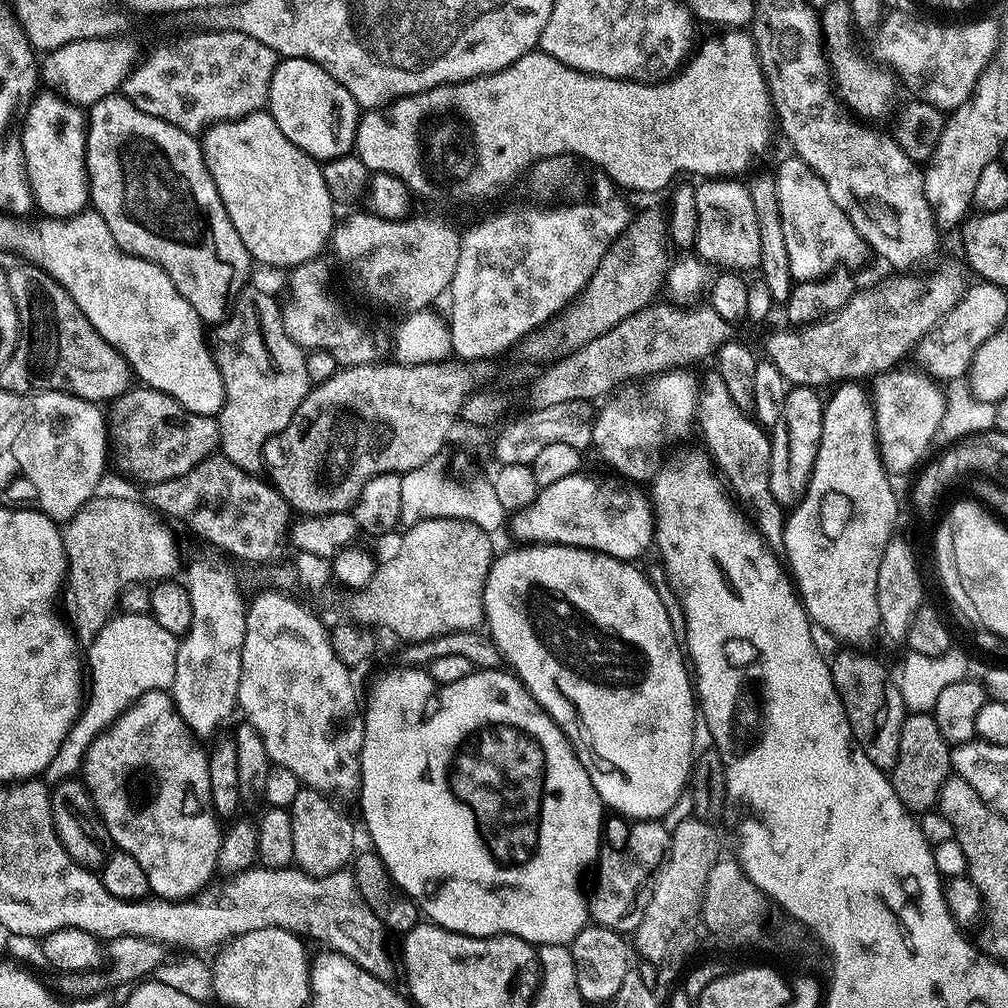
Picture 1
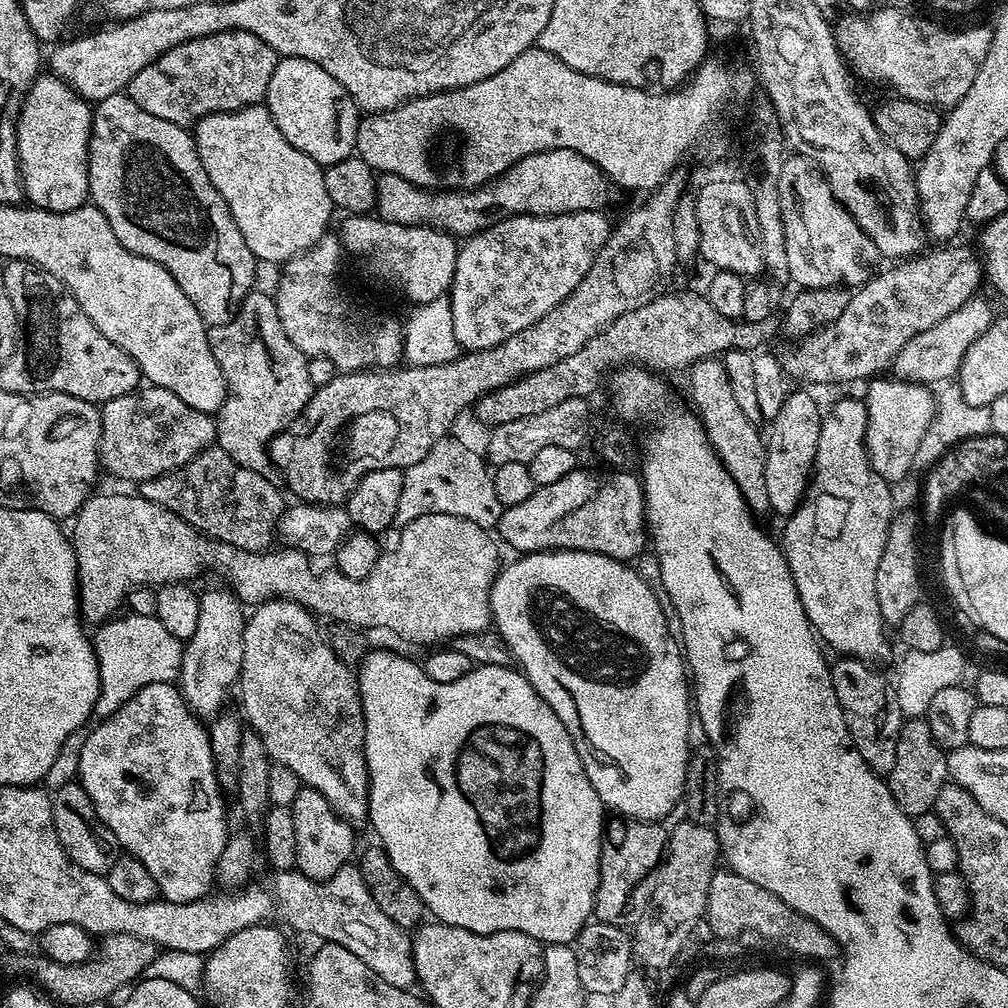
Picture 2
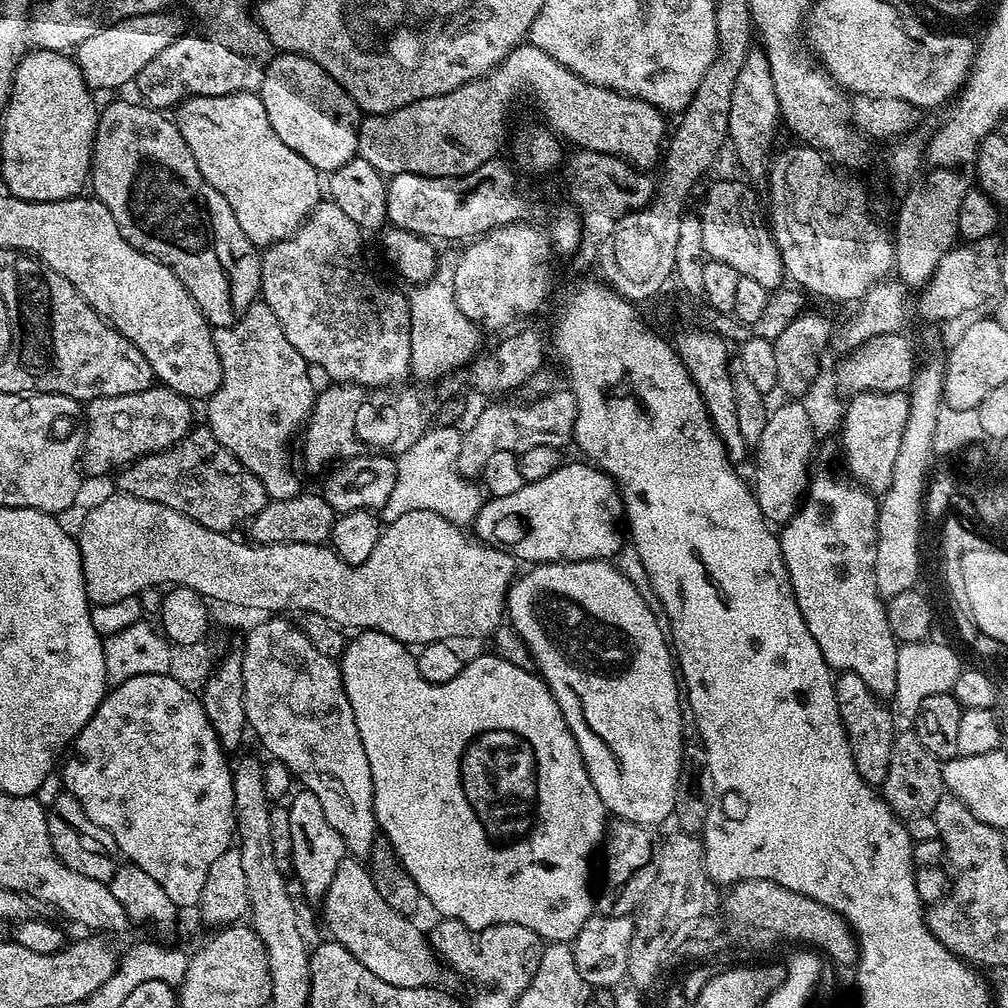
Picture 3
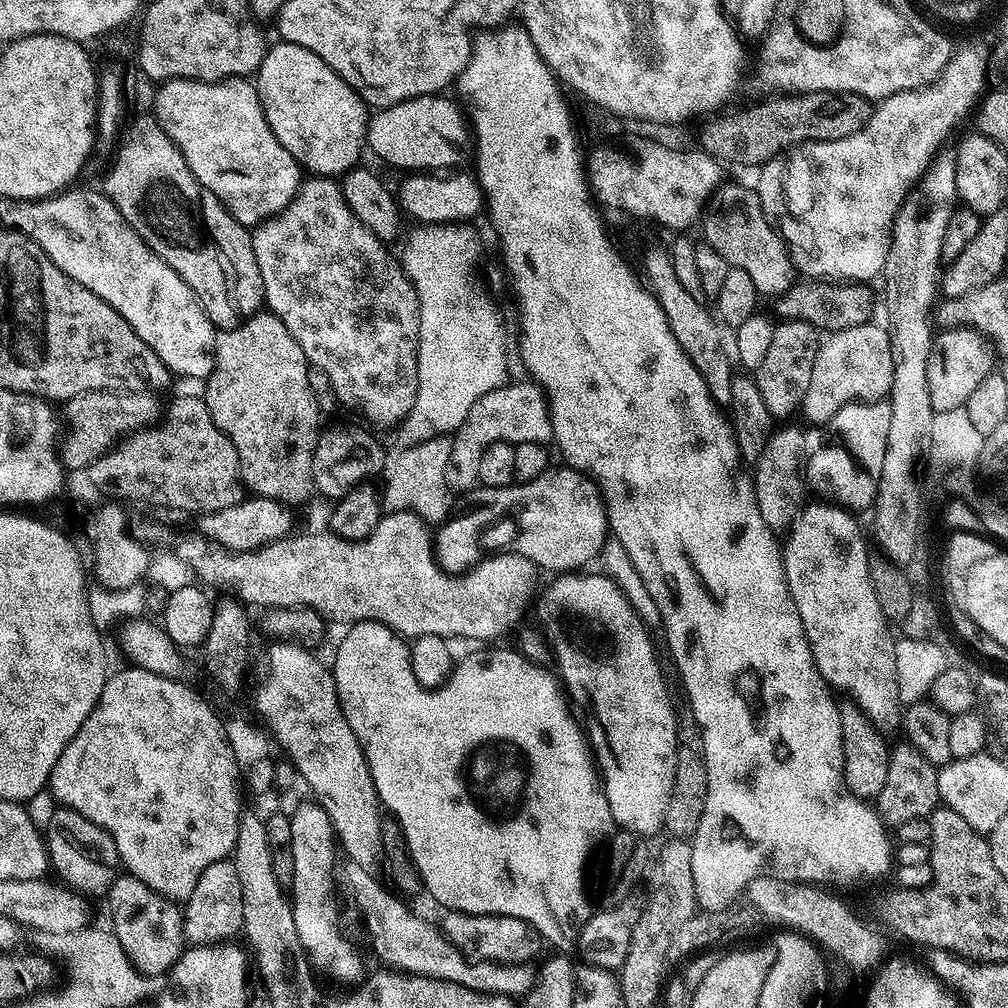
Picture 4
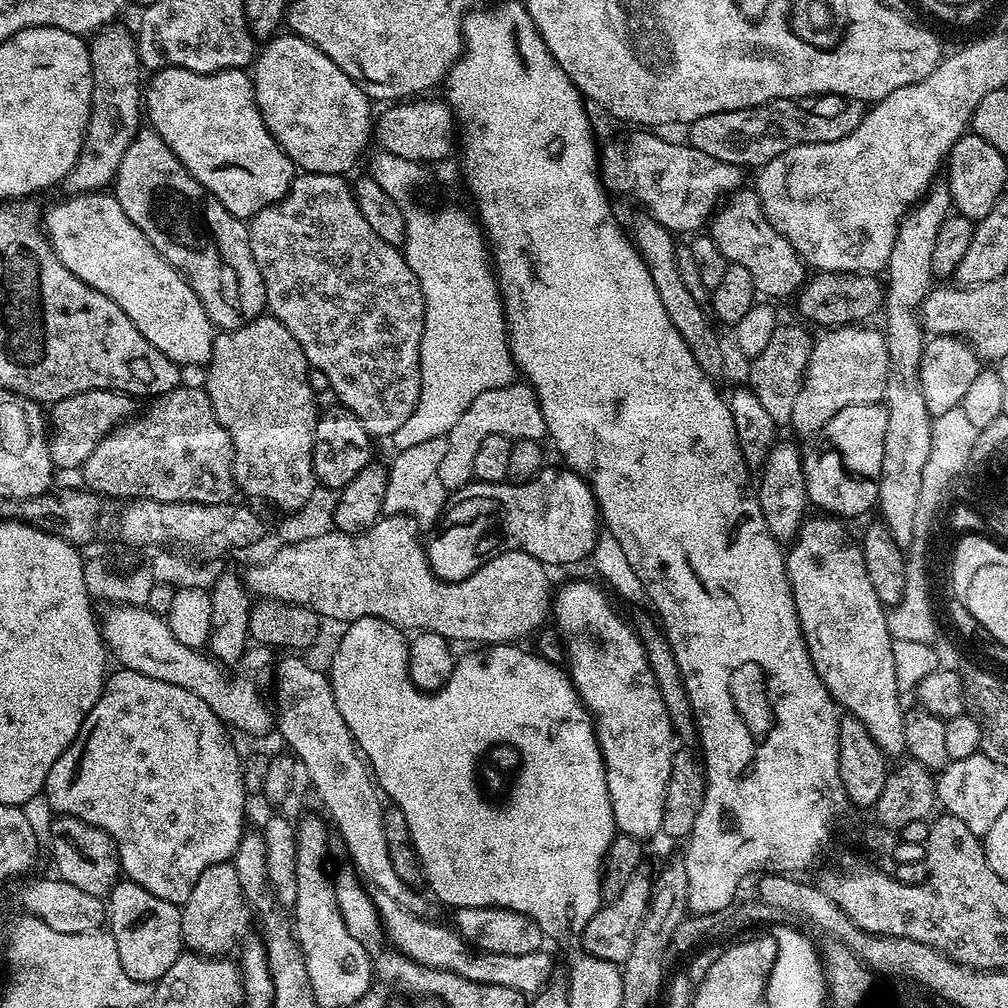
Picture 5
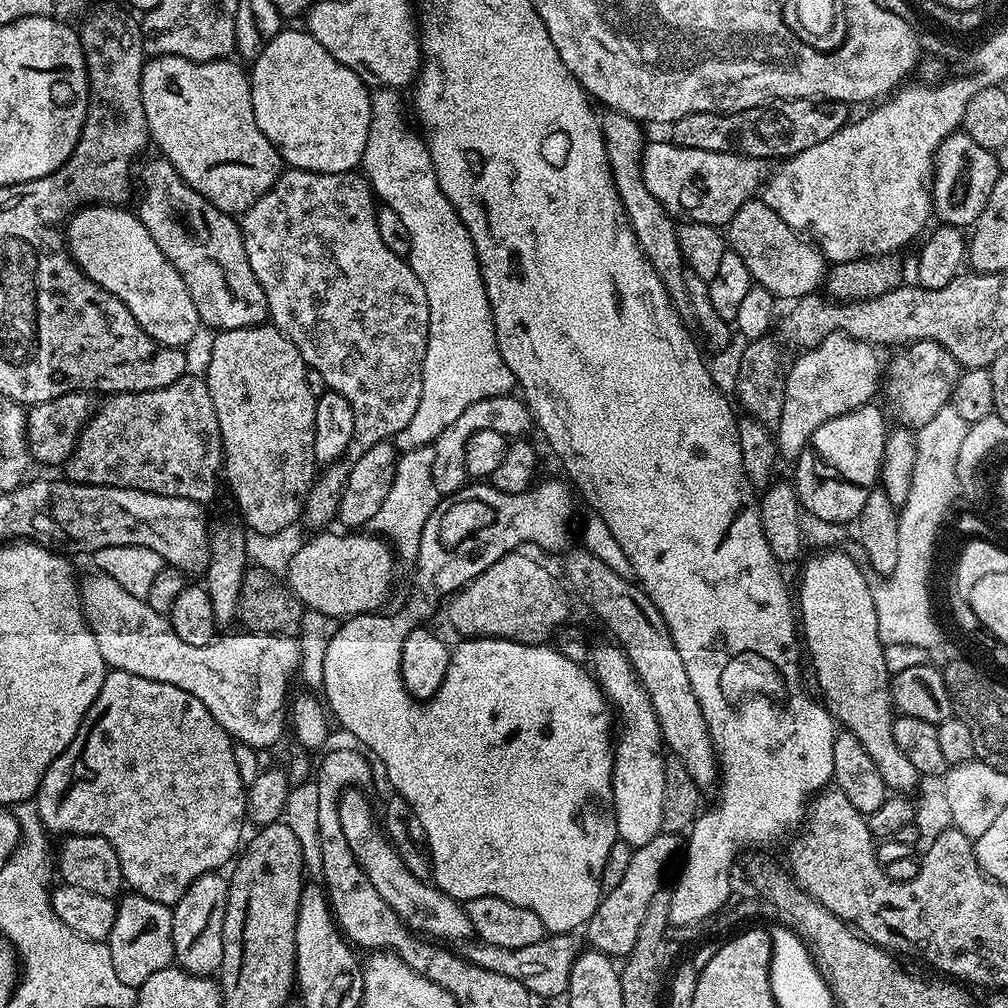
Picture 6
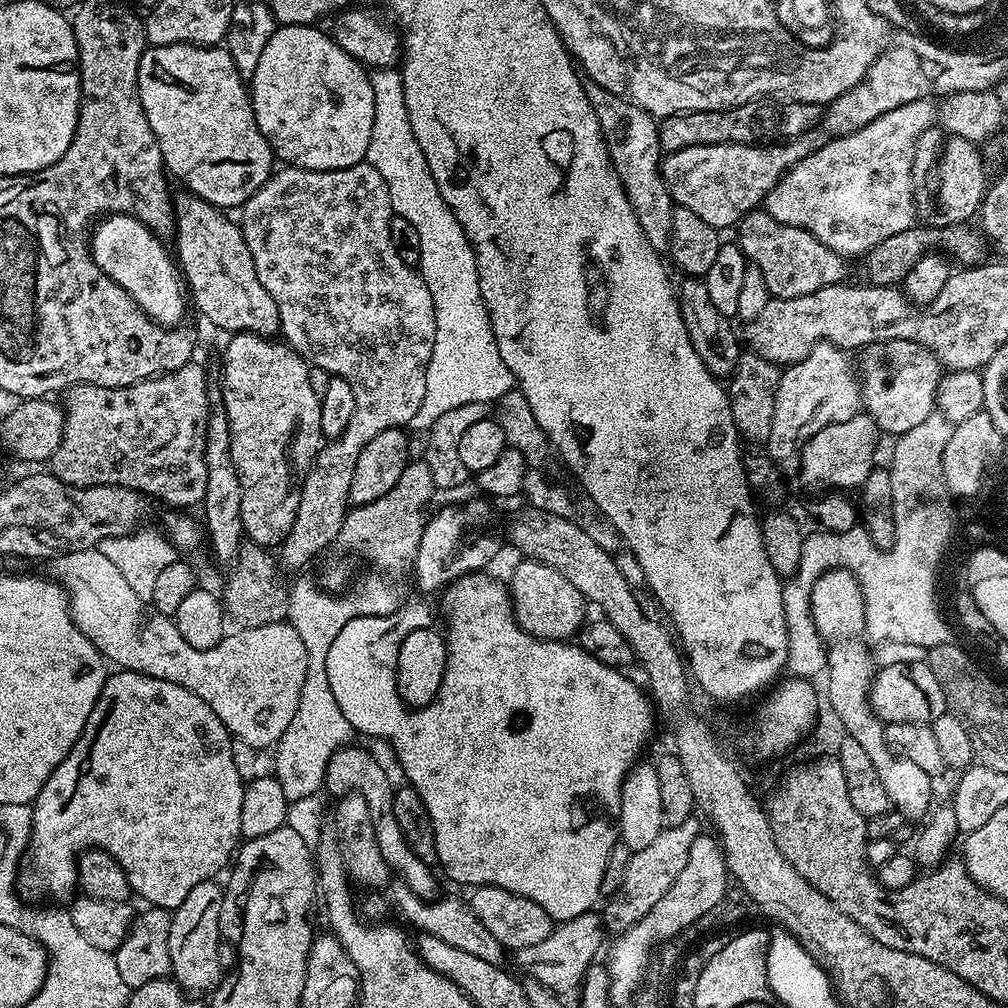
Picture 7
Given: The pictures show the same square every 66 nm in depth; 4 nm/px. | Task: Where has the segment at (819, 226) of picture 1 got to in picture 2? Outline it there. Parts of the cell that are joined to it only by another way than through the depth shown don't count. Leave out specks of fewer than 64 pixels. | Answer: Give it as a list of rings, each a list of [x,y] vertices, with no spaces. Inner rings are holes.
[[[789,155],[782,166],[780,193],[791,283],[800,284],[796,286],[801,289],[859,286],[873,275],[878,261],[874,242],[836,200],[826,178],[812,161]]]

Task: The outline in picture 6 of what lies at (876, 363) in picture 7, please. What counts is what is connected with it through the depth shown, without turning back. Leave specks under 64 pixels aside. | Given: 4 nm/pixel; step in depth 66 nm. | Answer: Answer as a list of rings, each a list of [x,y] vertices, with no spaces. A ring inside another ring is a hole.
[[[918,340],[901,347],[896,356],[896,360],[887,361],[886,371],[882,376],[882,392],[888,395],[888,400],[892,403],[892,408],[901,416],[903,423],[909,429],[915,430],[938,410],[949,407],[952,399],[952,391],[960,381],[961,366],[938,342],[929,340]]]

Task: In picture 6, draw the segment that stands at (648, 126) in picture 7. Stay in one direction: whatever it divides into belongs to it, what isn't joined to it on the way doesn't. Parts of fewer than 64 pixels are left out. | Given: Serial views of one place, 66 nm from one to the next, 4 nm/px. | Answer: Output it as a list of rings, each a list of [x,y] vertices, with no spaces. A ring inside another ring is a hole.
[[[611,110],[605,111],[599,117],[599,121],[600,133],[604,135],[608,169],[612,172],[612,181],[620,196],[620,204],[624,208],[624,213],[628,215],[630,226],[638,238],[638,246],[642,246],[650,266],[654,266],[654,274],[658,274],[662,286],[666,286],[666,294],[676,305],[676,311],[681,314],[687,313],[690,305],[685,283],[686,265],[678,242],[678,224],[673,216],[660,205],[658,198],[650,194],[644,181],[640,164],[644,160],[646,139],[644,140],[644,132],[640,129],[643,128],[641,121]]]

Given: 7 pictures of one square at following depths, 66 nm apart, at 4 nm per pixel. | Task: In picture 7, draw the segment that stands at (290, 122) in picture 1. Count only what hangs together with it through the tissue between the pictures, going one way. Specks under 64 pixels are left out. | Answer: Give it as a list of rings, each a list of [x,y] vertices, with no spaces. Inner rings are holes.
[[[285,24],[277,27],[276,32],[266,42],[266,50],[262,50],[262,59],[258,62],[258,70],[254,70],[250,81],[250,95],[252,97],[252,109],[256,115],[258,126],[262,134],[271,144],[273,153],[277,157],[284,159],[285,165],[294,168],[305,168],[307,172],[325,172],[326,170],[338,170],[339,168],[349,168],[355,164],[365,163],[370,146],[370,129],[374,127],[374,86],[369,69],[365,65],[359,64],[346,50],[342,50],[331,35],[328,36],[320,29],[320,26],[311,24]]]

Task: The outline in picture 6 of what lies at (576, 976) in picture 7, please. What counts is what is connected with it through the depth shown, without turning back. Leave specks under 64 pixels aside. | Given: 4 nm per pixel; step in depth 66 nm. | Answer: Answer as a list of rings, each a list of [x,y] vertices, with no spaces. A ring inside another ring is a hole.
[[[548,934],[544,939],[521,948],[494,946],[483,942],[464,942],[459,945],[458,952],[469,964],[494,970],[498,974],[506,974],[506,978],[522,982],[522,986],[526,986],[533,997],[563,997],[568,991],[571,967],[582,951],[581,945],[576,945],[576,938],[572,934]]]

